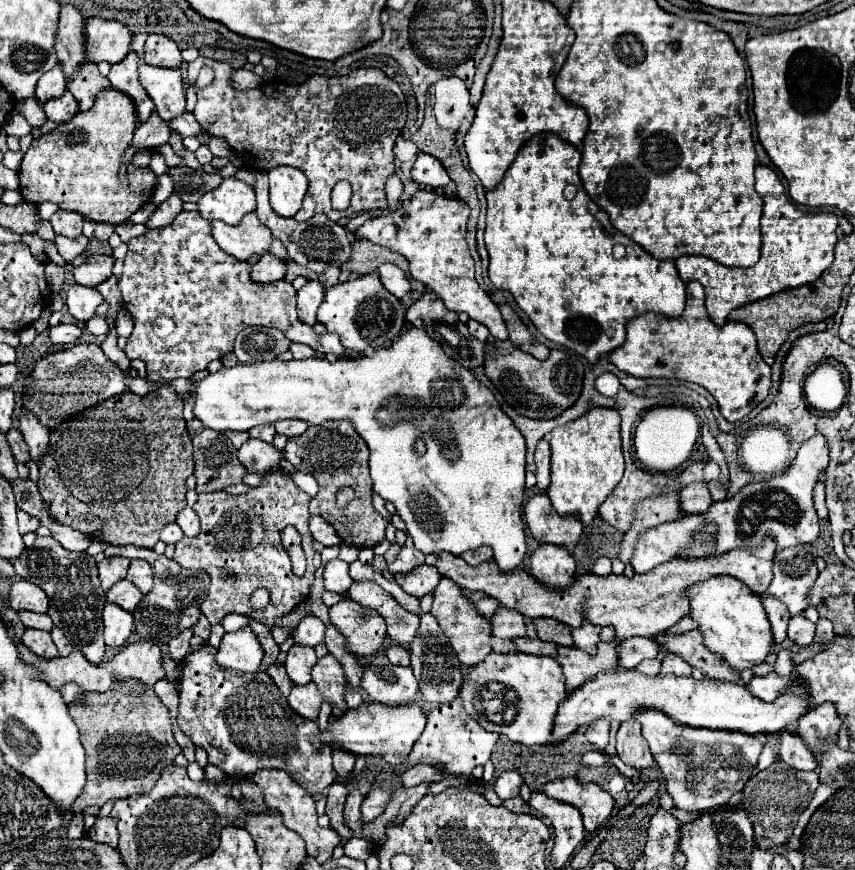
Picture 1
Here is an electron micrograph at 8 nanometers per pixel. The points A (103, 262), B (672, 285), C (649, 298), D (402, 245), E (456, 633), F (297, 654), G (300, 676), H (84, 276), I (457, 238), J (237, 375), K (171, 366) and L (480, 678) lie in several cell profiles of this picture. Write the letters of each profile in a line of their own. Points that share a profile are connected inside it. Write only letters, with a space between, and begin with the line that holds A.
A H
B C
D I
E
F G
J
K
L

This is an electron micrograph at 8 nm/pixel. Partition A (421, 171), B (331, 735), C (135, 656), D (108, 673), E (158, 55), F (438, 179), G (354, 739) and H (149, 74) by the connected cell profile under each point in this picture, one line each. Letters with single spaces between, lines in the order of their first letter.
A F
B G
C D
E
H

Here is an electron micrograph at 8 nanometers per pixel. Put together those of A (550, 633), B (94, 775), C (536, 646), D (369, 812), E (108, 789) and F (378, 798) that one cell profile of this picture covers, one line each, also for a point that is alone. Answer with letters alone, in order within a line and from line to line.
A
B E
C
D F

